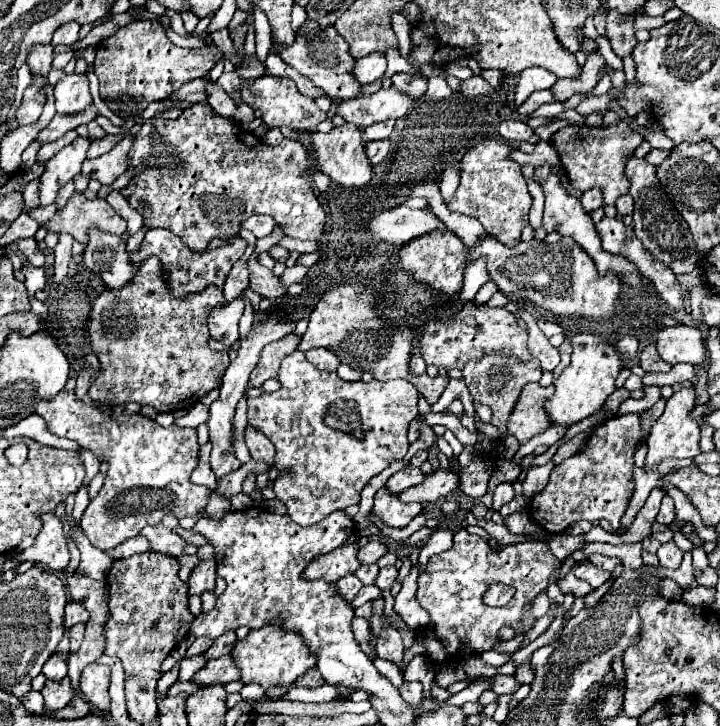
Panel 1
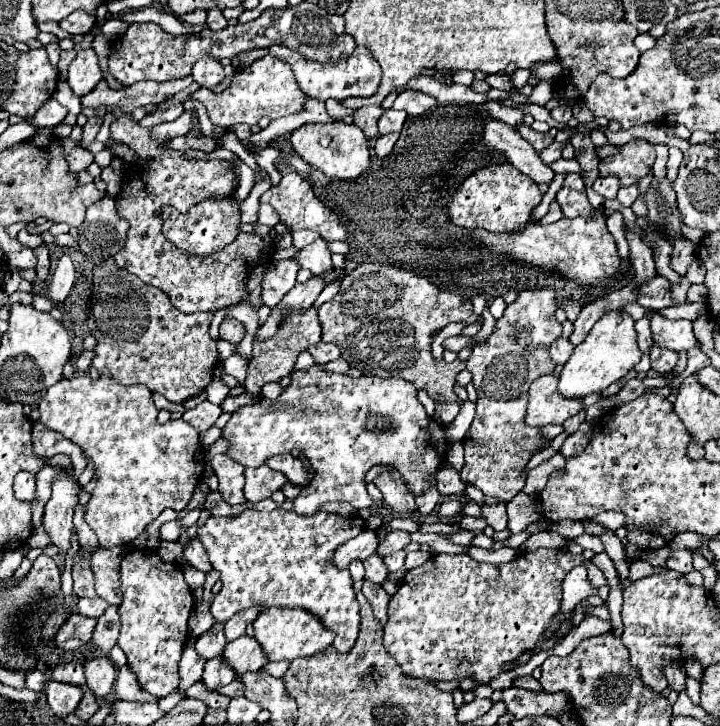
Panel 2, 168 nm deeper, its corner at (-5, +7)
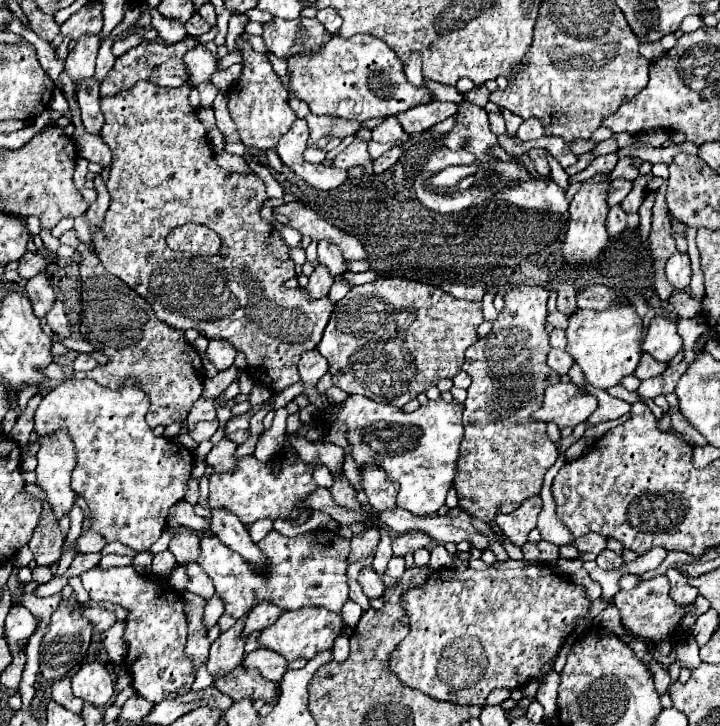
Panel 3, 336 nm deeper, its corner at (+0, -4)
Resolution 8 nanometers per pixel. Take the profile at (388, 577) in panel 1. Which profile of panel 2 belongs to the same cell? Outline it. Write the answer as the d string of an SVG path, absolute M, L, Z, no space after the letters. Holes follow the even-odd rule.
M397 551L397 553L391 553L391 555L387 555L385 559L385 565L387 565L387 569L393 573L393 571L399 571L401 567L403 567L403 561L405 561L405 551Z

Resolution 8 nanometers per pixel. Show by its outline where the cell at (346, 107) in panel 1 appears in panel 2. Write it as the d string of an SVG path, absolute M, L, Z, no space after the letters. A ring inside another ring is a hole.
M367 105L367 107L361 107L355 111L355 117L353 117L353 123L365 133L367 139L373 139L375 137L375 125L377 125L377 119L381 117L383 109L381 105Z

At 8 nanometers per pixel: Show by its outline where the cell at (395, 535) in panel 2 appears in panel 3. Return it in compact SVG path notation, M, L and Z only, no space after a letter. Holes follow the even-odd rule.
M424 532L400 534L392 542L392 552L394 552L394 556L404 556L408 552L416 552L418 548L430 546L430 542L432 542L432 538L428 534L424 534Z

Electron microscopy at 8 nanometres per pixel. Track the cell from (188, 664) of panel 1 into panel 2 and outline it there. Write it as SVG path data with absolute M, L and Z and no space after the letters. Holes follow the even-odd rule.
M207 631L207 633L203 633L203 635L197 639L195 649L197 649L197 653L199 653L201 657L211 659L213 655L215 655L215 657L221 655L221 651L225 649L225 645L227 645L227 639L225 639L223 631L217 631L217 633Z

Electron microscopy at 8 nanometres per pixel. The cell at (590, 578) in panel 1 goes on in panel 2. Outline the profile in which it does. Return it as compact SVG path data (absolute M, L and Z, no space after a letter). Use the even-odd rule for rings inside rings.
M539 548L505 565L477 563L469 555L433 555L421 567L407 571L399 591L391 597L383 645L409 677L425 681L469 677L487 685L501 671L513 669L523 653L551 637L559 641L565 637L561 625L571 613L559 615L561 583L579 565L587 569L593 587L607 585L601 569L565 549Z

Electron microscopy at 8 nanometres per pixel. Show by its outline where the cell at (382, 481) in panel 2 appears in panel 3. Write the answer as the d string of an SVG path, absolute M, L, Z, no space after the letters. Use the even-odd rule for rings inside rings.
M370 466L362 470L362 484L368 496L368 502L374 510L384 512L388 508L396 508L396 492L398 484L390 482L382 468Z

